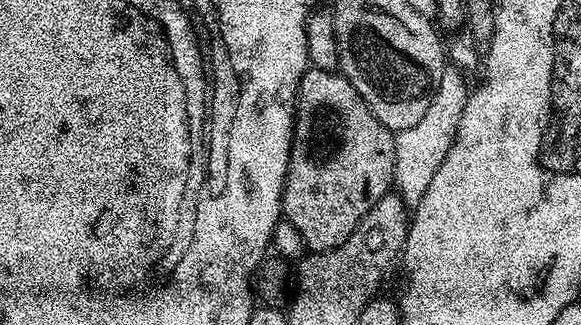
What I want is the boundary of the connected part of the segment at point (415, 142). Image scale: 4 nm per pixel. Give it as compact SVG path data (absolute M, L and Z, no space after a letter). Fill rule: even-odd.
M467 32L461 35L462 38L454 40L453 46L451 42L449 58L452 64L446 65L443 80L439 84L431 104L427 107L427 112L423 112L423 120L419 120L419 124L411 124L411 128L398 130L395 134L393 180L396 193L401 195L401 199L406 204L415 204L419 200L423 200L423 192L427 192L427 184L431 184L435 172L439 172L439 164L443 164L443 160L455 140L457 125L463 116L466 99L471 93L470 87L465 87L465 78L457 66L473 66L476 62L478 65L479 57L472 44L472 36Z

